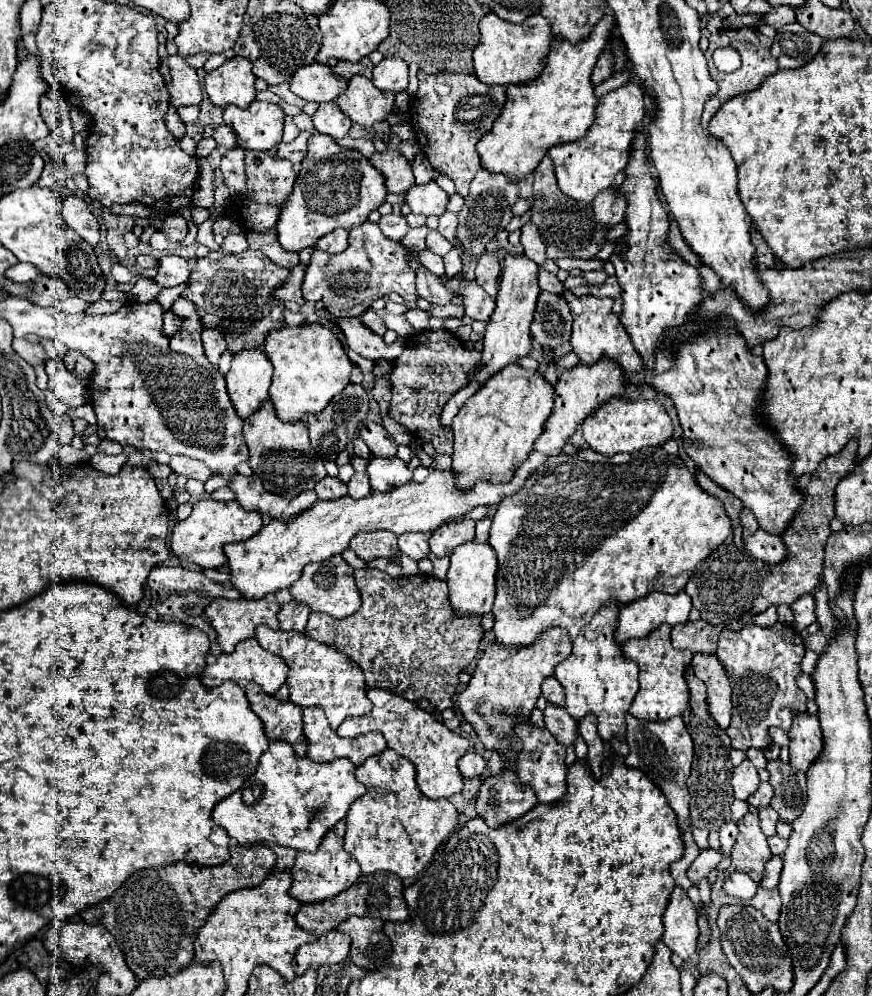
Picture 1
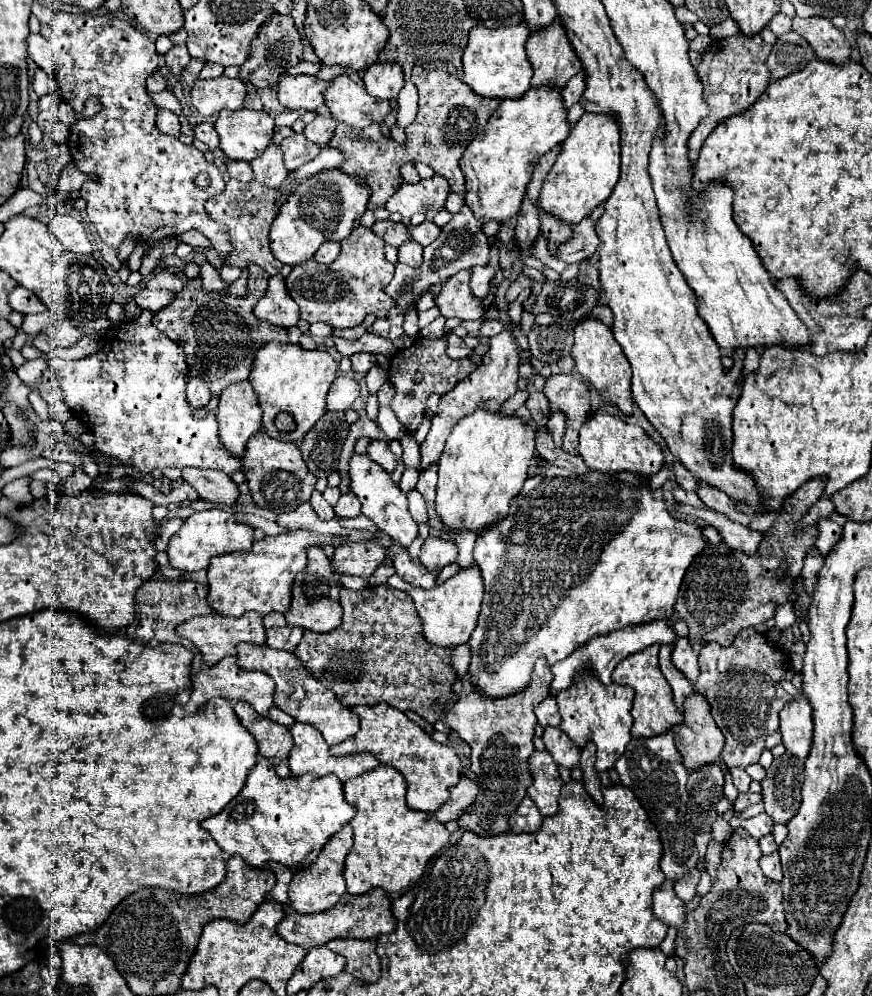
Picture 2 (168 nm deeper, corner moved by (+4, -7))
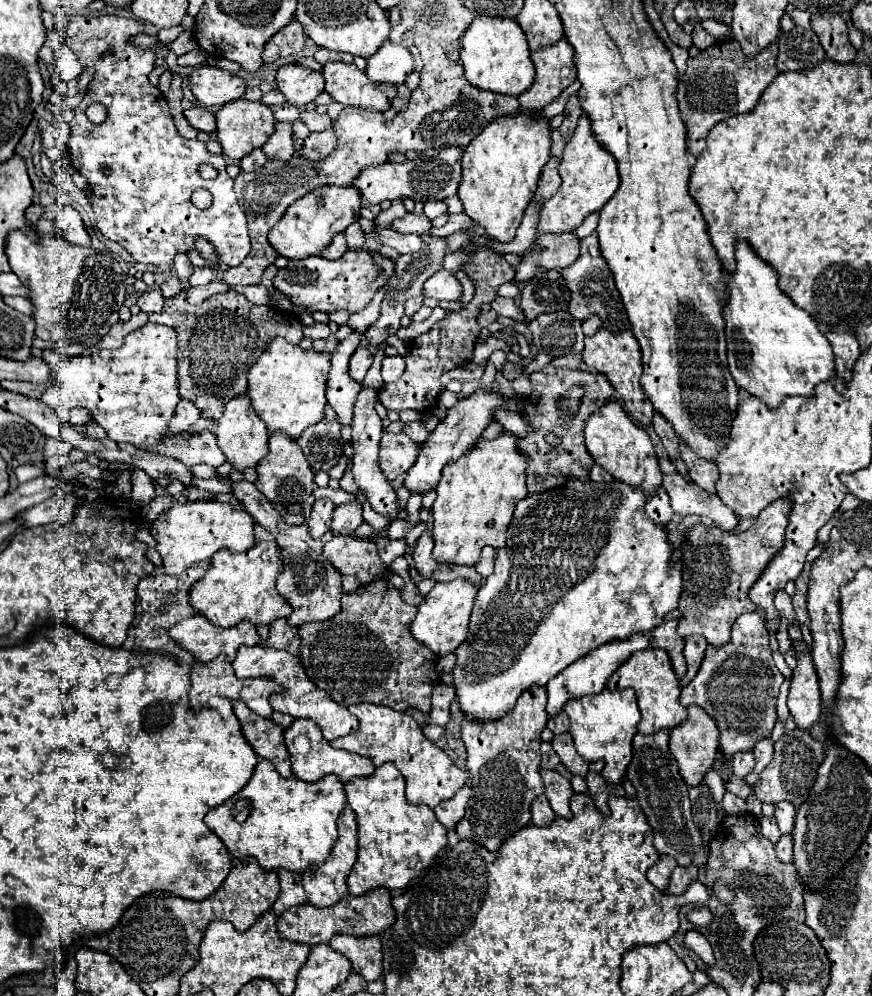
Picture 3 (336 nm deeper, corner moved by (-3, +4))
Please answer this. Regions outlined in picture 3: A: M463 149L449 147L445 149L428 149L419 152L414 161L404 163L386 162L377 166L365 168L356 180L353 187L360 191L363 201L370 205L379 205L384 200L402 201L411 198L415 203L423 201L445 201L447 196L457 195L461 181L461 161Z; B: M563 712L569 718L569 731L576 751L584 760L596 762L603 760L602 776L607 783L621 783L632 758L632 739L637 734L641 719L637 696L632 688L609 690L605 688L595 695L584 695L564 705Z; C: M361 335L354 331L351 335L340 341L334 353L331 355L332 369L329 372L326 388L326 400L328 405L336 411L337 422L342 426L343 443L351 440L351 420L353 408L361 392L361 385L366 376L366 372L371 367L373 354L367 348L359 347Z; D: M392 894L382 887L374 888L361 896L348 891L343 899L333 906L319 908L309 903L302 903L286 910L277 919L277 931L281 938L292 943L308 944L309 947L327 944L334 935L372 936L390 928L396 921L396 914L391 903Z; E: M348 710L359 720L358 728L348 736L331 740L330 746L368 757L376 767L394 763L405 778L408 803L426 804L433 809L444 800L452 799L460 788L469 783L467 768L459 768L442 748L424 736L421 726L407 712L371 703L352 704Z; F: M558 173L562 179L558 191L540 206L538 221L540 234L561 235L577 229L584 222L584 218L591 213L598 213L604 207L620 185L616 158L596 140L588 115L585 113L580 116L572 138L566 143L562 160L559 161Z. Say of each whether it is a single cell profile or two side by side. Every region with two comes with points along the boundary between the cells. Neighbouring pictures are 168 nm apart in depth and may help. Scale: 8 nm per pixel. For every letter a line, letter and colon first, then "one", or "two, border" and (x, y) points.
A: one
B: one
C: two, border (358, 346), (349, 358), (348, 369), (349, 373), (361, 383)
D: one
E: one
F: one

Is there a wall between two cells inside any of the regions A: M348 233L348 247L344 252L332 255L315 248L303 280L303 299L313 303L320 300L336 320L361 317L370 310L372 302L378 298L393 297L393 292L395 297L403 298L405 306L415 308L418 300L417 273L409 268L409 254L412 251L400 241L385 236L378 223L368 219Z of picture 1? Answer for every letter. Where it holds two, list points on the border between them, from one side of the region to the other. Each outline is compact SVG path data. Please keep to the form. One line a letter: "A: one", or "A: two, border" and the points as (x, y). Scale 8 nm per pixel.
A: one

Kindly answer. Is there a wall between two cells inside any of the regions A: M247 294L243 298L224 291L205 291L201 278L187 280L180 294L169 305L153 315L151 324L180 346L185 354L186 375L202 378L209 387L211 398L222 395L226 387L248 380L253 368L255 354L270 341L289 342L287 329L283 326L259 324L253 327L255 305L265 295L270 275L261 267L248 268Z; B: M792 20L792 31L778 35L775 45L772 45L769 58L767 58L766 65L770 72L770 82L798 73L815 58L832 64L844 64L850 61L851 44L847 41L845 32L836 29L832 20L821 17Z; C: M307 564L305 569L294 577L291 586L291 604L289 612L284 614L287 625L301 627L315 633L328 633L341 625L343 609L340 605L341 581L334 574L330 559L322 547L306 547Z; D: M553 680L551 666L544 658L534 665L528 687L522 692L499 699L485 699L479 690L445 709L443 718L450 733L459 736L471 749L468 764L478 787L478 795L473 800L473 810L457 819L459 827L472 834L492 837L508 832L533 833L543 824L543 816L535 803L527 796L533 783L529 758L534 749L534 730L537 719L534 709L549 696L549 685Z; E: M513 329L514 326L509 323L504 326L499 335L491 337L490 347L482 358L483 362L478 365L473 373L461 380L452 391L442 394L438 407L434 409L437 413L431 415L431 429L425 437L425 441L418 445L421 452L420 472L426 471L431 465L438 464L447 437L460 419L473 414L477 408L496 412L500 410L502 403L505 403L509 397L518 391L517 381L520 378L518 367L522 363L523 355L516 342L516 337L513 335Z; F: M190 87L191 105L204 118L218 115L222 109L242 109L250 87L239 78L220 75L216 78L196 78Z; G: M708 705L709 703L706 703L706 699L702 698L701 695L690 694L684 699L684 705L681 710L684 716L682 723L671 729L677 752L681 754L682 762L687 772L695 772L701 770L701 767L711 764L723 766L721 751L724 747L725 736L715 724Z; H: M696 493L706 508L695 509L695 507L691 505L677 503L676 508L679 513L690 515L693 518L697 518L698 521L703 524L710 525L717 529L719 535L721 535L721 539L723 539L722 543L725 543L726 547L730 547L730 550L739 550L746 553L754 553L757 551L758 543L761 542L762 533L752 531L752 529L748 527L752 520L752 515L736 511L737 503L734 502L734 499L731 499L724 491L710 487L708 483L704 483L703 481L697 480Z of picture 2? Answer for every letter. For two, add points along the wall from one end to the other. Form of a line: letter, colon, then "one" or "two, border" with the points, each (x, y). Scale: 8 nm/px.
A: one
B: two, border (792, 31), (796, 31), (805, 39), (816, 57)
C: one
D: two, border (526, 796), (520, 801), (509, 818), (509, 825), (512, 831)
E: one
F: one
G: one
H: two, border (706, 508), (716, 510), (734, 521), (747, 526)

